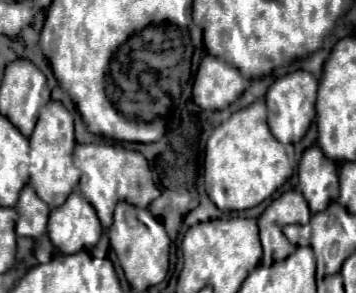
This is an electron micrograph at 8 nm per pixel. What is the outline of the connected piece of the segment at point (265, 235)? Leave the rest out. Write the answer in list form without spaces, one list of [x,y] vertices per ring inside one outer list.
[[[289,190],[273,200],[267,210],[259,216],[259,234],[263,244],[263,266],[271,266],[273,262],[285,260],[295,246],[281,232],[287,224],[307,224],[311,218],[311,210],[301,192]]]

